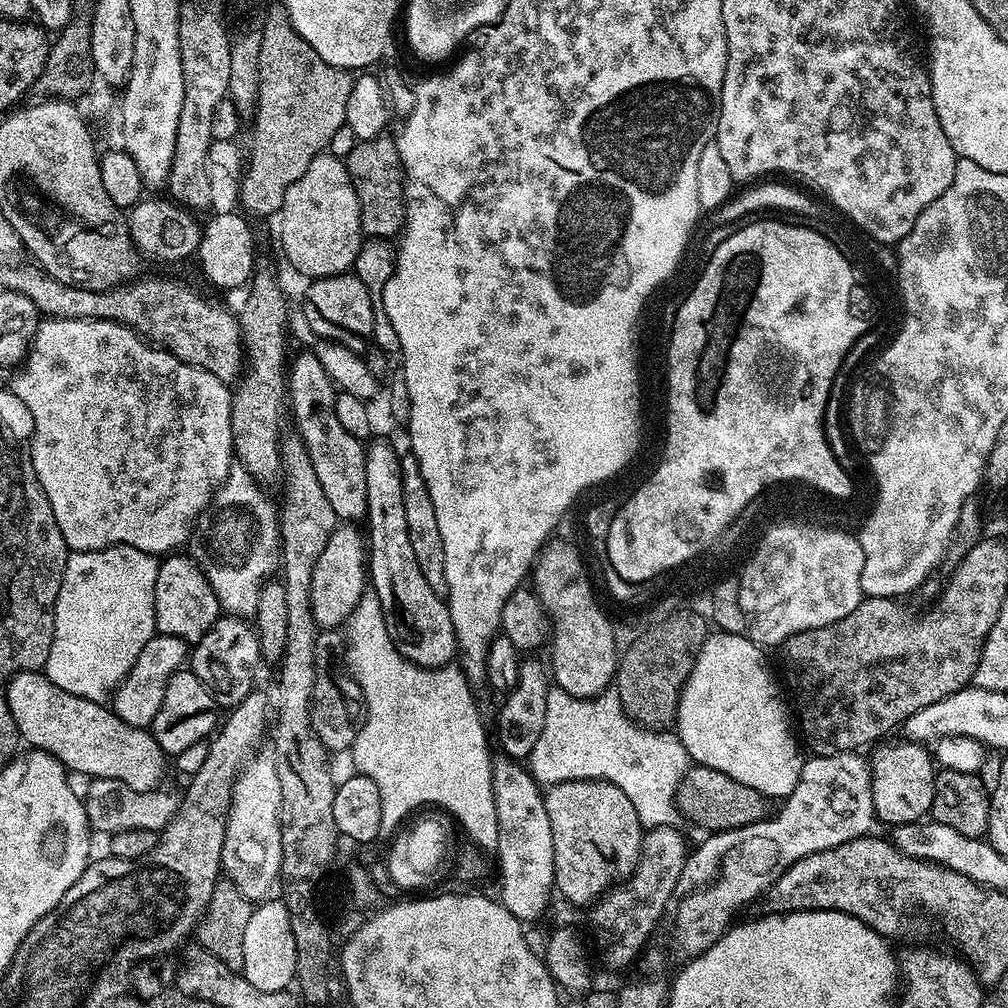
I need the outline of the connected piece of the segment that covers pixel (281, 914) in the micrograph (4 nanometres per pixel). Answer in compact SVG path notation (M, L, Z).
M275 899L258 904L253 909L242 942L241 975L244 975L252 986L258 990L266 990L267 993L285 991L295 979L297 964L297 946L294 945L289 911L281 899Z

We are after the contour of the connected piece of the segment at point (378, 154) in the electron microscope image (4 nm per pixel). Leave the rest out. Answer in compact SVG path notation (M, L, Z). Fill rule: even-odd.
M385 134L376 136L373 140L362 140L356 143L354 150L346 158L350 182L354 186L354 194L358 194L358 210L360 211L360 231L365 237L375 238L378 240L388 240L389 238L399 237L404 227L404 169L400 166L400 155L396 150L396 141L391 135Z

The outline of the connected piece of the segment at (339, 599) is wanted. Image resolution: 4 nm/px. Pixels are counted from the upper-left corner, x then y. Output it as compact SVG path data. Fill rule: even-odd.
M341 523L330 534L326 550L314 562L314 578L310 578L310 610L317 629L336 630L347 621L366 591L366 540L355 523Z

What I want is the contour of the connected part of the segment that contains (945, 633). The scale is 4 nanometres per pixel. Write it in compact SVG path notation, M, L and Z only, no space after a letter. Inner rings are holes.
M956 564L951 572L952 577L938 598L917 616L910 609L903 608L899 599L864 596L858 606L846 614L846 618L838 618L838 622L818 626L814 630L802 630L779 645L783 687L786 692L788 687L787 695L790 700L792 695L796 703L804 740L813 748L811 751L815 755L833 756L839 752L864 750L867 744L883 741L887 732L895 728L897 731L906 718L910 718L910 714L918 714L922 706L942 702L942 698L972 684L982 646L994 626L992 616L998 618L999 612L984 608L984 616L972 616L972 612L964 608L964 568Z

